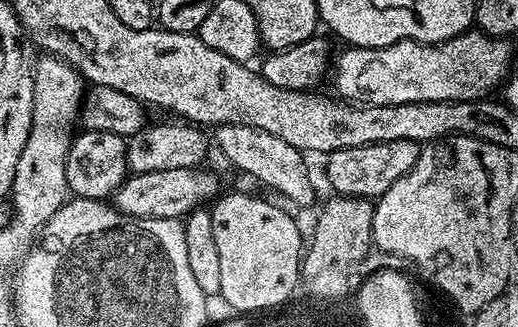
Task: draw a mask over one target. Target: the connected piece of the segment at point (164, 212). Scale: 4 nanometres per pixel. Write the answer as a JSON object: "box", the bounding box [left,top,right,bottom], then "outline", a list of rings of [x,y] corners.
{"box":[113,166,220,219],"outline":[[[202,166],[157,169],[153,173],[131,173],[113,196],[115,210],[134,219],[178,219],[210,204],[220,194],[219,179]]]}

